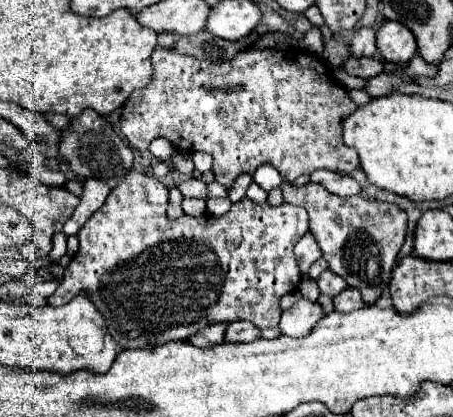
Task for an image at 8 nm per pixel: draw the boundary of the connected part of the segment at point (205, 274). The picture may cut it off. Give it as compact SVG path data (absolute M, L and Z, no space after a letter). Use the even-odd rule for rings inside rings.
M131 171L79 231L81 247L65 267L63 281L47 303L59 307L77 295L89 297L123 351L149 349L167 341L187 341L193 333L201 331L201 327L221 321L233 323L247 319L259 329L277 327L281 317L279 299L287 293L295 293L301 283L301 271L293 249L309 231L305 209L291 203L281 203L277 207L269 203L257 205L243 197L233 203L223 217L205 213L201 217L183 215L179 219L169 219L165 213L169 203L167 193L169 191L161 181L147 173ZM211 291L217 295L215 301L209 299Z

